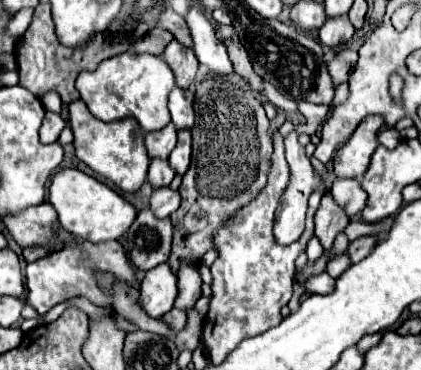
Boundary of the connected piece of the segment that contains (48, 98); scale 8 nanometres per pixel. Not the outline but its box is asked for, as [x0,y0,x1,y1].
[42,92,62,114]

